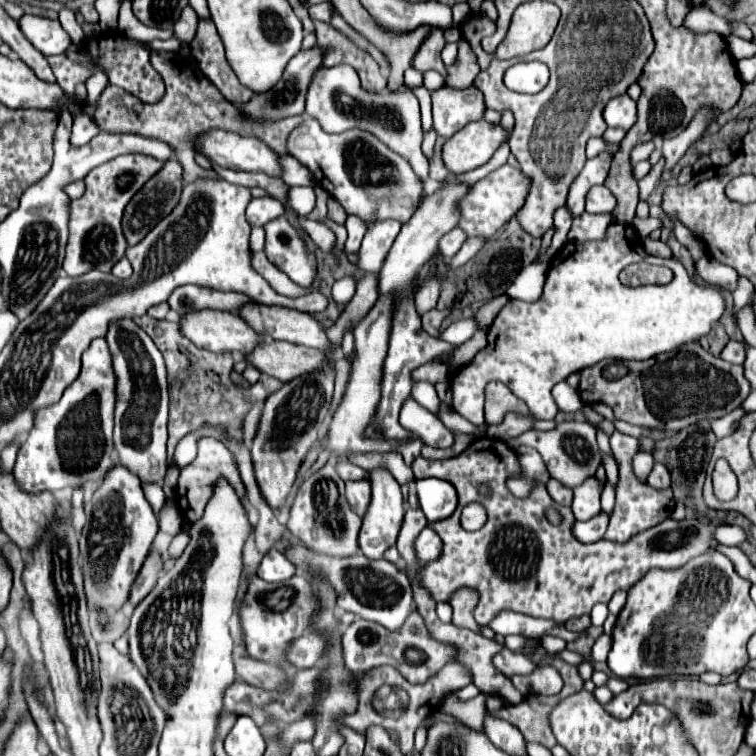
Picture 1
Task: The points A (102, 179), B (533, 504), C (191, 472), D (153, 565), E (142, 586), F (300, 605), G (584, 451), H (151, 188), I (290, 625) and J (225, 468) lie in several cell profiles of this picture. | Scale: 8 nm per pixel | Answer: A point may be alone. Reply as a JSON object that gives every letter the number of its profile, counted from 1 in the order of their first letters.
{"A":1,"B":2,"C":3,"D":4,"E":4,"F":5,"G":6,"H":7,"I":5,"J":3}

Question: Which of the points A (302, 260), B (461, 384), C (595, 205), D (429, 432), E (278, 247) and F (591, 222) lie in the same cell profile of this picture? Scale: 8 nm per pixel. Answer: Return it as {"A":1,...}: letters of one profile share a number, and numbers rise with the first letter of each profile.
{"A":1,"B":2,"C":3,"D":4,"E":1,"F":5}

